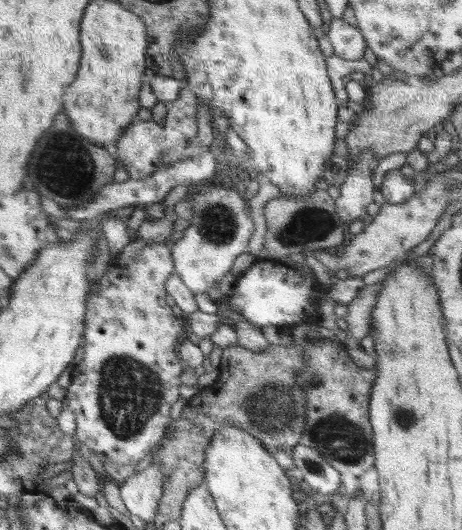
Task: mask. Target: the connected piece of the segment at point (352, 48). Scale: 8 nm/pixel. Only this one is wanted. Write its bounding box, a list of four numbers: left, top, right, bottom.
[327,18,366,60]

